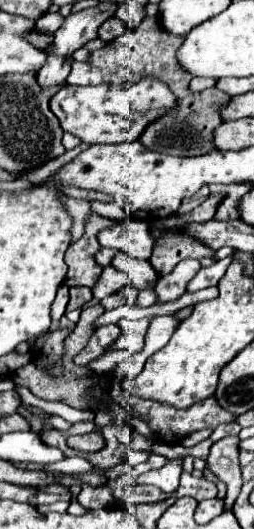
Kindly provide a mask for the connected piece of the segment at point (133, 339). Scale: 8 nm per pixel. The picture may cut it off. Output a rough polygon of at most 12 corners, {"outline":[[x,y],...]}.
{"outline":[[121,319],[121,335],[109,349],[127,349],[137,353],[143,339],[149,319]]}

